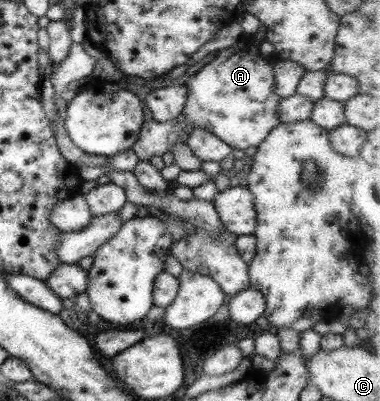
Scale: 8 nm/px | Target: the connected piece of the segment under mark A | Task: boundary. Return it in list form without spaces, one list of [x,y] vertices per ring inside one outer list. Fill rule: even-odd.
[[[264,24],[258,25],[255,35],[242,37],[232,47],[216,51],[214,59],[207,61],[185,82],[187,98],[178,118],[170,122],[142,123],[131,150],[139,161],[148,161],[152,155],[162,155],[171,145],[184,142],[190,130],[202,128],[215,135],[231,149],[258,147],[268,132],[280,124],[276,111],[278,97],[273,92],[273,73],[267,58],[259,52],[259,44],[264,41]]]

